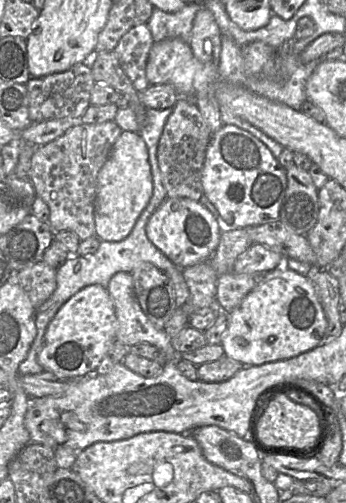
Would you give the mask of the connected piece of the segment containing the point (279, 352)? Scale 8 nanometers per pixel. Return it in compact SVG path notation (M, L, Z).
M289 268L267 272L263 280L228 314L228 324L221 341L225 356L244 366L257 366L268 362L289 359L322 344L327 318L311 280Z

